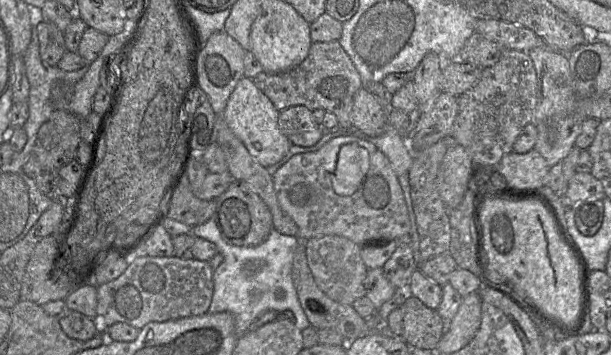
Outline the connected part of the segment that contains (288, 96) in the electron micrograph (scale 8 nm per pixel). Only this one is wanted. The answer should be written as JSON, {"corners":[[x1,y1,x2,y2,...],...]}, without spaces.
{"corners":[[339,41,312,43,307,57,297,67,277,74,261,72,252,80,279,112,292,106,305,106,309,110,322,109,337,117,341,129,353,129,351,123,353,97,362,87,362,81]]}

